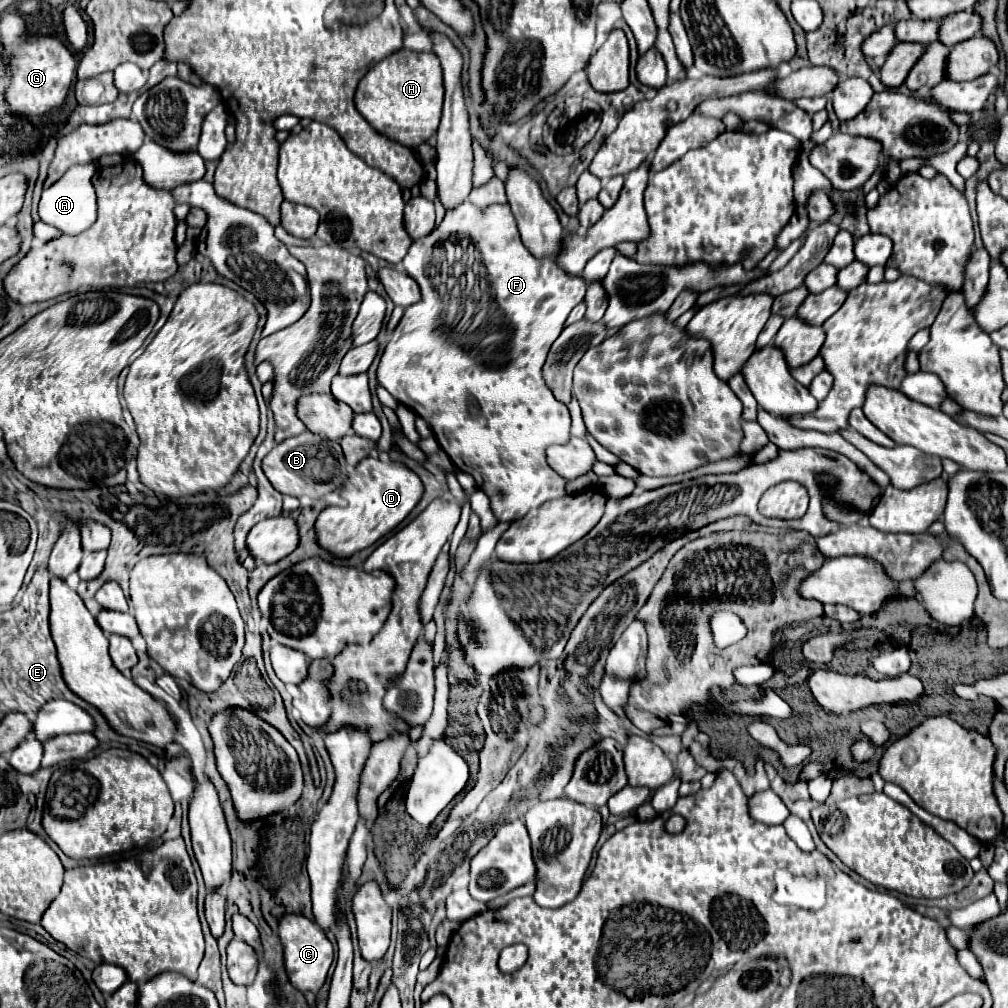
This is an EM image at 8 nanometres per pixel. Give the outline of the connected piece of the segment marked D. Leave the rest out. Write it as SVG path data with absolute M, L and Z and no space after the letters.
M367 456L357 466L347 464L346 471L348 480L343 500L339 502L339 506L327 506L319 514L315 524L319 544L337 556L351 556L353 552L371 546L373 542L395 530L417 506L425 490L421 478L413 470L393 460L381 462Z

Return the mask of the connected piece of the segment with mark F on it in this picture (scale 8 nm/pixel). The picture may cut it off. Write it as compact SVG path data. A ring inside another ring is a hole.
M463 202L445 214L439 228L411 244L403 258L403 266L419 284L423 298L419 304L405 310L399 326L391 334L377 368L379 384L397 402L409 406L429 422L439 446L447 452L451 462L459 470L471 474L477 488L489 496L491 510L499 522L519 520L543 502L561 498L565 482L551 470L545 450L551 444L567 442L571 418L567 406L557 402L553 392L545 386L541 368L551 344L563 330L565 318L583 300L587 290L585 282L579 276L565 274L555 260L537 260L531 256L521 242L509 204L495 204L487 210L479 210ZM503 348L507 364L495 366L499 364L495 356L501 354Z

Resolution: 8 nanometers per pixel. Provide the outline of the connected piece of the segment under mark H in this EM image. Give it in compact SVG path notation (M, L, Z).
M407 52L405 64L397 64L397 54L383 58L377 66L371 66L365 78L361 78L355 106L379 134L415 150L437 132L441 120L443 74L439 58L433 52Z

